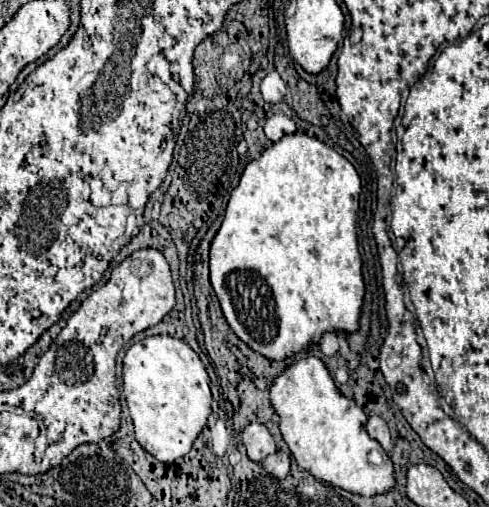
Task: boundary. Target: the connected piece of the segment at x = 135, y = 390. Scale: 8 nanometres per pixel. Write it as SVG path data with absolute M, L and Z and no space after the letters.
M153 335L131 345L123 357L123 395L135 425L135 439L161 463L183 457L211 413L209 375L199 355L171 335Z

